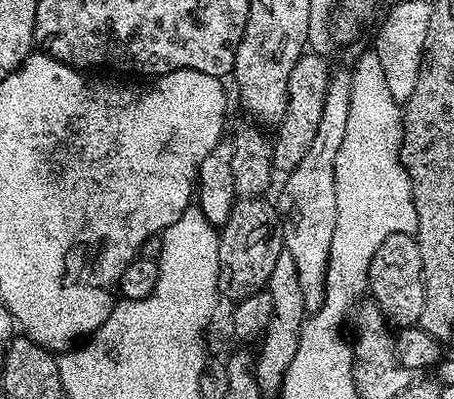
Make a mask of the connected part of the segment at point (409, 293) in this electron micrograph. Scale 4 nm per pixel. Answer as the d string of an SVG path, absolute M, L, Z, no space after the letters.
M392 234L379 244L379 252L375 252L369 269L369 290L372 301L381 307L394 327L417 325L419 316L423 316L423 260L419 260L414 235Z

